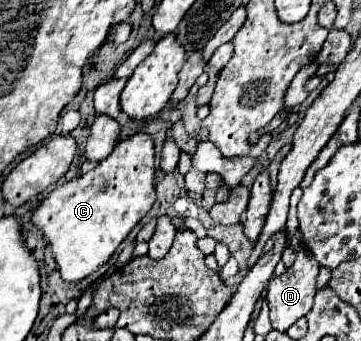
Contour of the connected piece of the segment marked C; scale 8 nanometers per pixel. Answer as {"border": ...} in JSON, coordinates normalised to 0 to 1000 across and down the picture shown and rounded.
{"border":[[[374,393],[330,416],[252,504],[152,551],[102,604],[86,651],[141,721],[175,827],[213,833],[296,774],[324,721],[418,616],[435,587],[424,469],[424,405],[413,393]]]}

